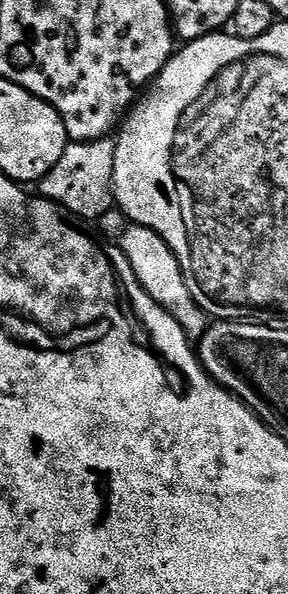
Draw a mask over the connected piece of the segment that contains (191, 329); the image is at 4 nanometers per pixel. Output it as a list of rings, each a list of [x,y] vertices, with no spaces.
[[[128,225],[118,239],[118,246],[126,261],[130,261],[130,269],[134,269],[134,277],[138,277],[142,289],[146,289],[146,293],[154,297],[154,301],[158,301],[158,305],[162,305],[162,309],[166,309],[166,313],[170,313],[170,317],[178,321],[178,325],[182,325],[189,340],[200,340],[204,330],[210,325],[210,316],[200,308],[198,301],[194,301],[194,297],[190,297],[182,265],[178,265],[178,257],[174,257],[170,245],[166,245],[166,241],[162,241],[162,237],[154,233],[154,229]]]

